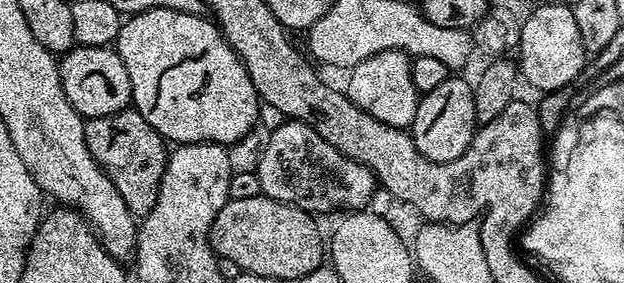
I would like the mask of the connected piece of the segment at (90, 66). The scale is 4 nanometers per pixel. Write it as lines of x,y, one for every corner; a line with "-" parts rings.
74,46
69,52
63,53
58,60
60,66
60,81
62,90
74,106
74,110
79,116
91,118
93,116
113,116
124,111
125,108
132,104
132,83
130,74
126,74
126,66
122,62
119,52
115,47
106,48
81,48

